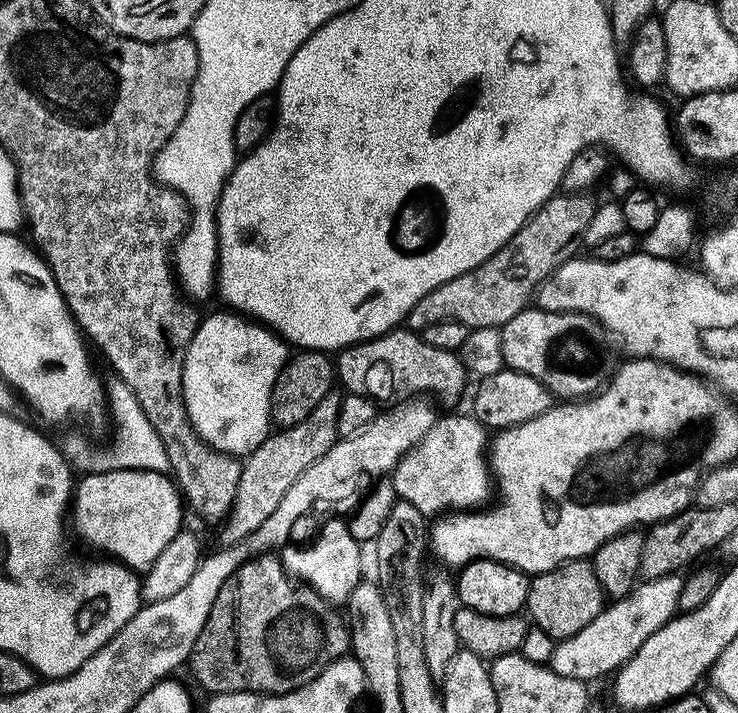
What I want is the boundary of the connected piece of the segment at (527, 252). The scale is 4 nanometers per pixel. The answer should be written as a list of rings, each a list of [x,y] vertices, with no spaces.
[[[583,191],[552,196],[489,260],[458,278],[450,278],[450,282],[442,282],[420,299],[418,306],[410,310],[407,327],[422,330],[427,324],[457,320],[470,330],[482,326],[503,328],[514,314],[529,307],[546,277],[579,253],[576,251],[584,244],[584,231],[597,205]]]

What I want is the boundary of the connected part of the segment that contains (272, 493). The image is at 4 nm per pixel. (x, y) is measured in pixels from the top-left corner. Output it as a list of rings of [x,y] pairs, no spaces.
[[[339,391],[328,392],[326,398],[322,398],[322,402],[314,406],[310,418],[302,418],[302,422],[294,426],[273,431],[253,452],[243,457],[238,478],[238,494],[234,494],[234,506],[228,513],[227,520],[218,528],[221,545],[237,544],[254,534],[254,530],[258,530],[258,526],[262,526],[262,522],[266,522],[266,518],[274,514],[286,490],[290,490],[290,486],[298,482],[298,477],[310,470],[310,466],[314,466],[314,462],[318,462],[318,458],[322,458],[322,454],[326,454],[326,450],[336,444],[340,398]]]

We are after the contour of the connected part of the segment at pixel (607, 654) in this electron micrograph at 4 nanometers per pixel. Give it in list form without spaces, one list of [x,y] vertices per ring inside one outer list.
[[[680,574],[637,583],[628,596],[612,600],[604,607],[598,618],[590,622],[590,626],[582,626],[578,634],[559,641],[550,661],[551,668],[562,674],[562,678],[585,682],[593,682],[599,676],[611,677],[636,653],[638,646],[642,646],[642,642],[646,642],[646,638],[654,634],[654,630],[677,615],[683,585],[684,576]]]

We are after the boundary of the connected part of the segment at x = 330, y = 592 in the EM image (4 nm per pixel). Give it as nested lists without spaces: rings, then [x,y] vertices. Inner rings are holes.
[[[343,519],[328,520],[321,526],[313,544],[304,544],[301,548],[292,547],[285,546],[278,552],[289,576],[310,585],[324,600],[330,600],[337,606],[343,605],[354,586],[362,579],[361,545],[350,534],[347,523]]]

